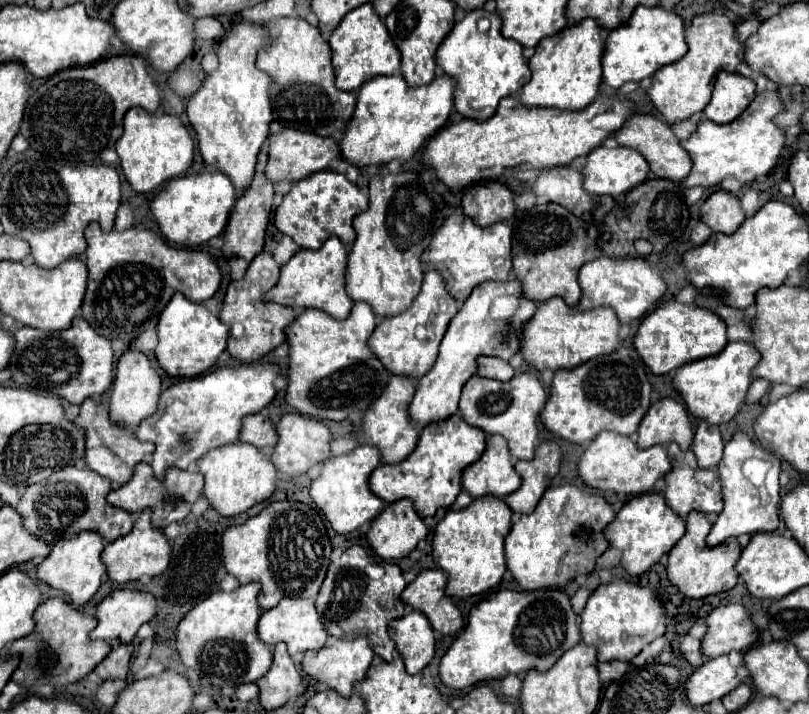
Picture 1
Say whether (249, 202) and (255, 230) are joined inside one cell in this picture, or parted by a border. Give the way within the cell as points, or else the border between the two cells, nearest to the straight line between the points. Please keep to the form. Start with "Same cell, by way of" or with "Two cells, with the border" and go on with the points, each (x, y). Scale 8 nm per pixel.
Same cell, by way of (244, 215), (255, 228)

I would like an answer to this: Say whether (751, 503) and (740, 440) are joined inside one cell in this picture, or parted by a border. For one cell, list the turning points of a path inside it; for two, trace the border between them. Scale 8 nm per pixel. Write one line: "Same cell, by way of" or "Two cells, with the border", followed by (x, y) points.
Same cell, by way of (742, 500), (737, 490)

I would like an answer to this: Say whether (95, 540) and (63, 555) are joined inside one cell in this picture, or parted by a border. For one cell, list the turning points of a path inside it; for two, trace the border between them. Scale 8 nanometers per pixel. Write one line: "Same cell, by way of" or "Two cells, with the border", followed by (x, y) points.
Same cell, by way of (79, 546)

